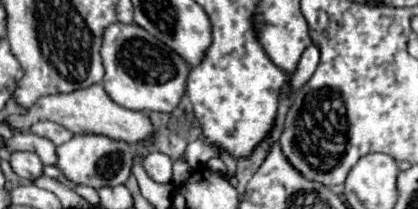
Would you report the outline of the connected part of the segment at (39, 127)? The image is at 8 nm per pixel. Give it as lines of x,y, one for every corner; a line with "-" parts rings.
38,122
38,124
34,124
34,126
30,128
30,132
34,132
34,134
38,134
38,136
44,136
44,138
52,140
56,146
68,142
68,140
74,136
70,130
62,128
60,124
54,124
54,122

